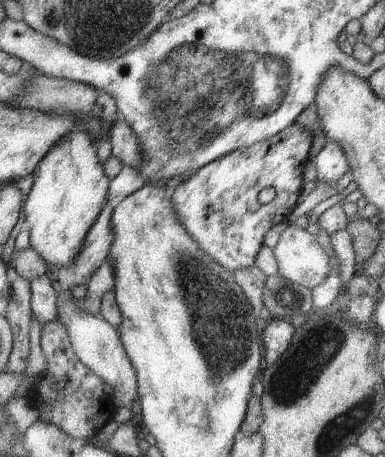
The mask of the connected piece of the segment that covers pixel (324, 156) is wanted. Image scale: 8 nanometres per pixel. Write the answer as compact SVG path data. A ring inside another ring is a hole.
M328 141L313 161L317 180L325 181L330 185L335 185L336 181L339 181L350 169L341 147L331 141Z

